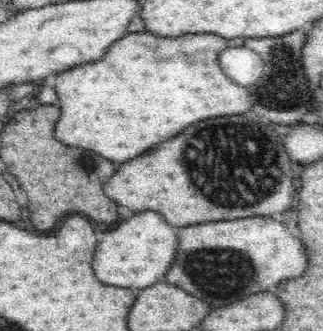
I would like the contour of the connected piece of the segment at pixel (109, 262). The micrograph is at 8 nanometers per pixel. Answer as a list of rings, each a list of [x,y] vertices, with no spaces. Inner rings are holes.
[[[156,211],[135,212],[130,217],[132,219],[122,221],[116,229],[104,233],[102,241],[96,247],[92,269],[96,279],[106,285],[144,289],[164,275],[164,271],[172,261],[172,255],[176,253],[178,239],[172,227],[168,227],[164,217],[160,217],[160,213]],[[146,261],[156,261],[156,263],[146,263]]]

